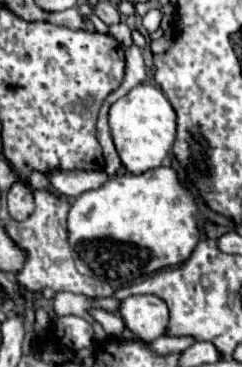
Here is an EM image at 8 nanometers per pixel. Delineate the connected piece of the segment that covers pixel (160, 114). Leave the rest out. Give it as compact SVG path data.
M140 84L110 106L110 130L122 164L132 174L144 174L162 164L176 138L176 112L154 84Z

